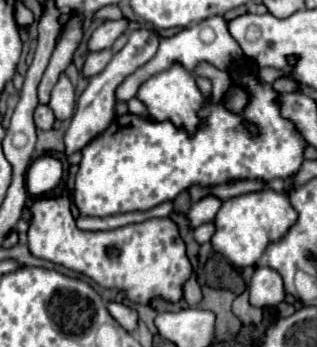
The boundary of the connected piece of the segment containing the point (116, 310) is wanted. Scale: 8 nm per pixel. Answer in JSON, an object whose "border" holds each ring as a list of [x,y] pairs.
{"border":[[[106,301],[106,307],[110,311],[110,315],[126,329],[126,331],[134,331],[138,327],[138,313],[122,303],[116,301]]]}

